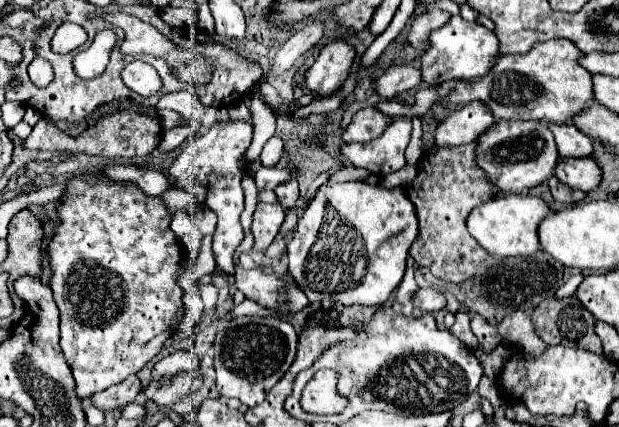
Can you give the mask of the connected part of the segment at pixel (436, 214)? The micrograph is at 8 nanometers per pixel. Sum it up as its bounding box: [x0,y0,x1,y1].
[405,143,499,283]

